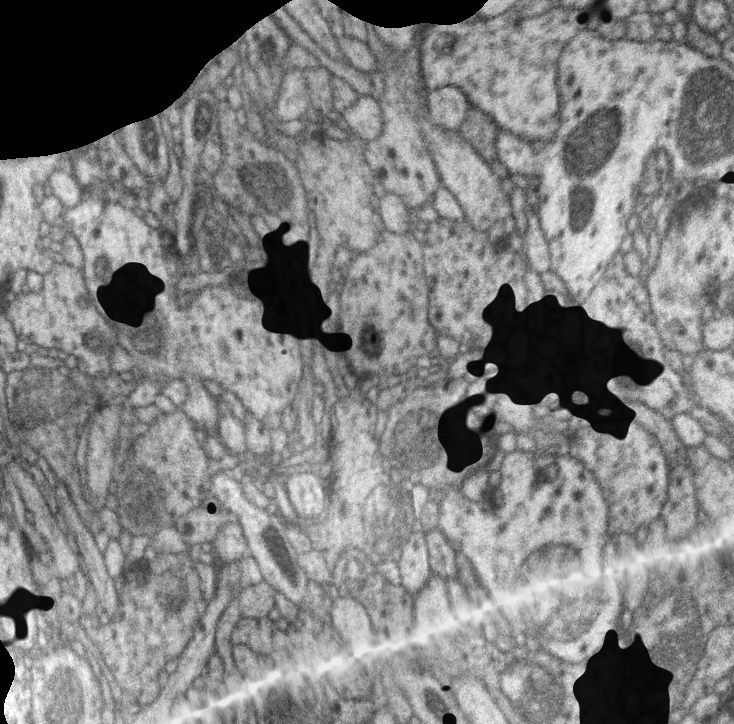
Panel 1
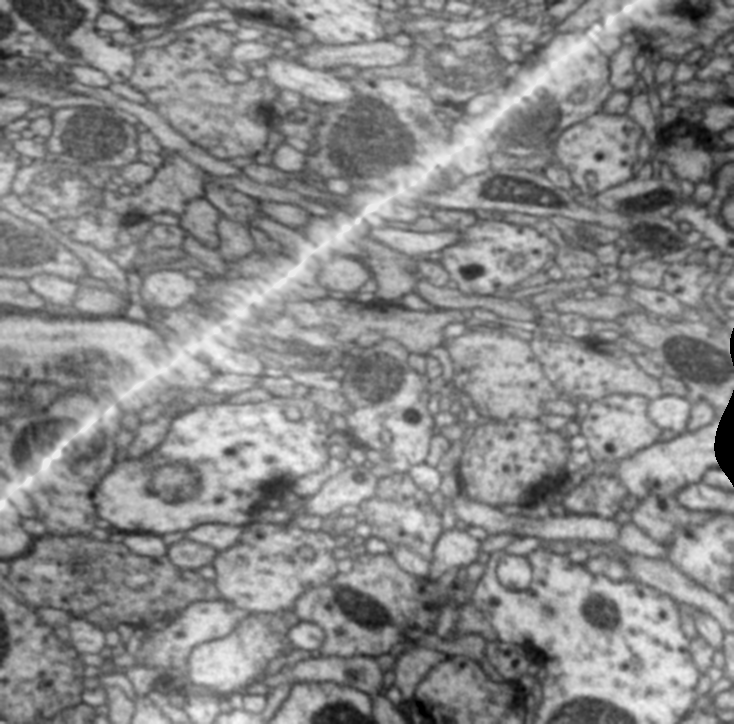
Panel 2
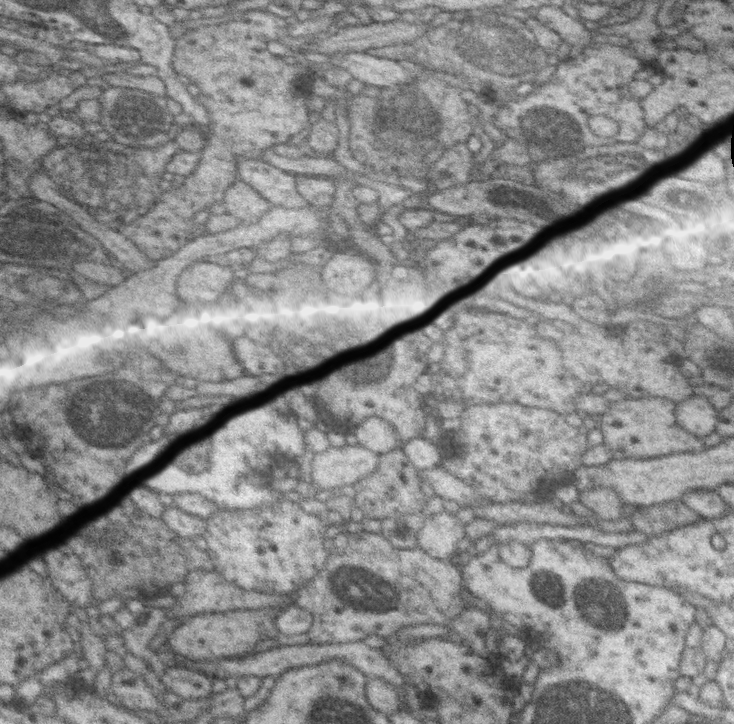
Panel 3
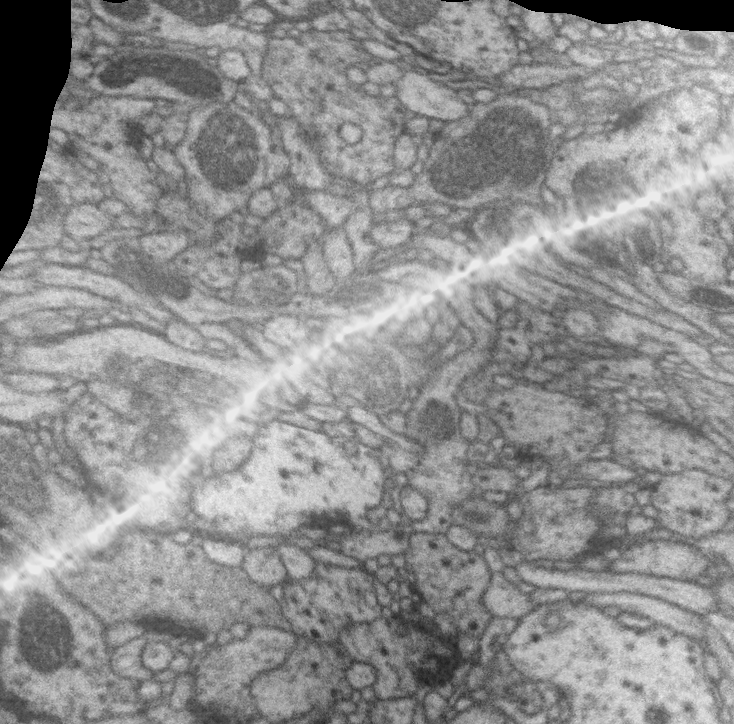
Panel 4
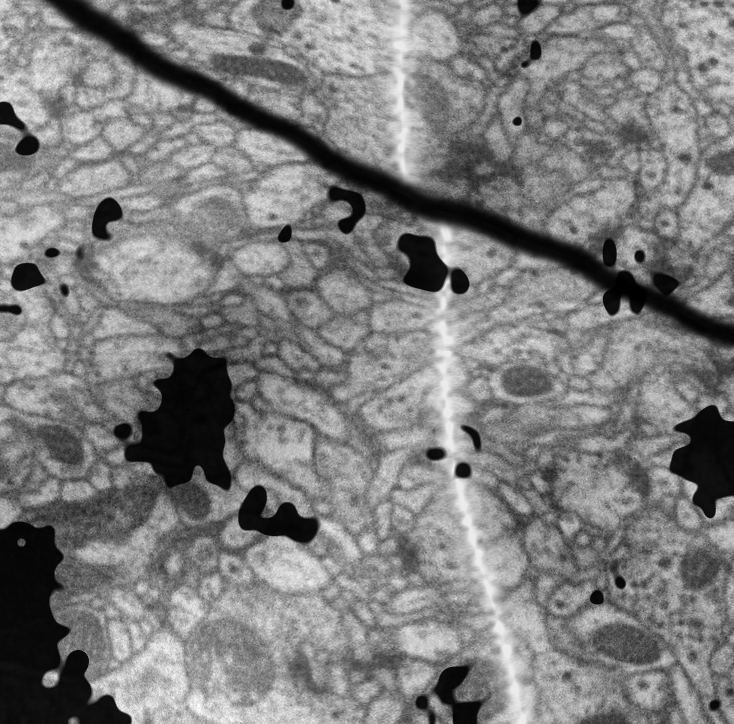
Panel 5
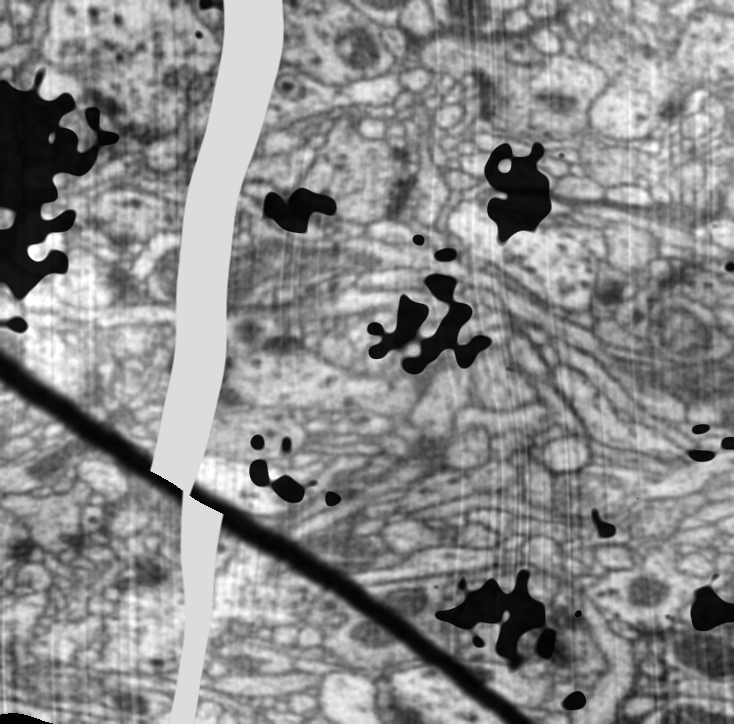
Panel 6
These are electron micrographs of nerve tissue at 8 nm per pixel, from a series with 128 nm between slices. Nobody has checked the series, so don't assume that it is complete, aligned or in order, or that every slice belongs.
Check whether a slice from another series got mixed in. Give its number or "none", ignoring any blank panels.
none

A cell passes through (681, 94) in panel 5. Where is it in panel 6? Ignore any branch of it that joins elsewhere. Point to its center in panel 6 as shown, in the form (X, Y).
(53, 517)

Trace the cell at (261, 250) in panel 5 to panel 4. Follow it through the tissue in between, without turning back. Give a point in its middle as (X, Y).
(286, 332)

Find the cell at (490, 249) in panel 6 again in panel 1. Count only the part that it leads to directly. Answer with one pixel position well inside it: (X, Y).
(537, 545)

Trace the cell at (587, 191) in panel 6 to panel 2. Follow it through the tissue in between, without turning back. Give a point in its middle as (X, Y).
(191, 556)

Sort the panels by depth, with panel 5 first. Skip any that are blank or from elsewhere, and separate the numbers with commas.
5, 6, 4, 2, 3, 1

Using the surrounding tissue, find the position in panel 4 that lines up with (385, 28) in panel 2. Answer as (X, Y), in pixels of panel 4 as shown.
(522, 49)

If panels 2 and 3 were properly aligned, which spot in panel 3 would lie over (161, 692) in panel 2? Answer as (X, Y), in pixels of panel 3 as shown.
(153, 663)

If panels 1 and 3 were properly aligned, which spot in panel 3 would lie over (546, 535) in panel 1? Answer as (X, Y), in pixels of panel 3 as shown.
(226, 453)

